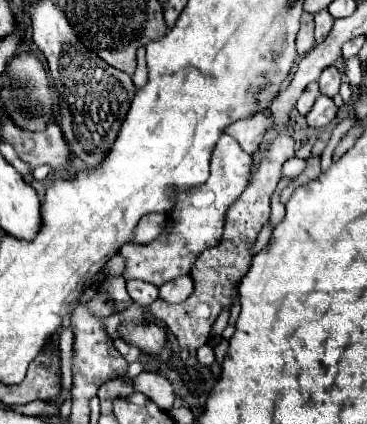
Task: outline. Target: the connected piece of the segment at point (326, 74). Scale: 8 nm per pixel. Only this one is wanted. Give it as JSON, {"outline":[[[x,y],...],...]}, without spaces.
{"outline":[[[334,65],[324,69],[322,75],[320,75],[318,85],[320,85],[320,93],[324,93],[328,97],[334,97],[338,93],[338,87],[340,87],[340,73],[338,73],[338,69]]]}

